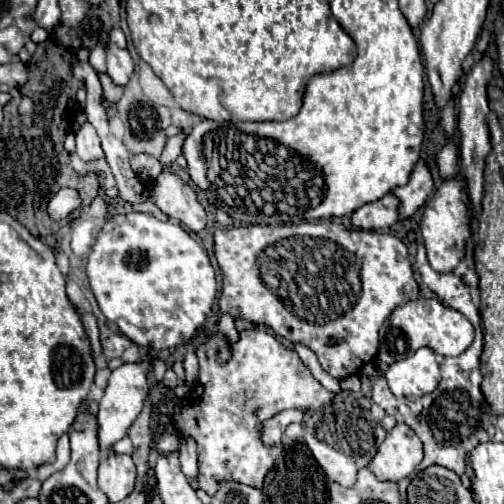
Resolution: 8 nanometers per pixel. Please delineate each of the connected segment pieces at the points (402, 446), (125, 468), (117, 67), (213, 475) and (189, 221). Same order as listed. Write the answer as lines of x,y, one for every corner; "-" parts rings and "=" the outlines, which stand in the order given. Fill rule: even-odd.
397,422
397,426
387,434
383,444
379,446
375,458
369,464
369,470
377,476
377,480
385,482
401,482
423,460
423,446
415,432
=
111,454
99,464
101,490
109,496
109,502
119,502
133,492
135,464
129,454
=
109,44
109,48
107,48
107,74
113,80
113,84
123,88
131,80
133,70
135,70
135,64
133,64
129,52
117,48
115,44
=
261,328
241,330
237,342
229,342
217,332
201,344
195,354
199,358
197,386
181,402
181,412
171,416
177,432
197,442
199,474
191,478
189,484
193,490
205,490
209,496
213,496
223,482
241,482
261,490
263,480
285,450
281,442
267,446
261,440
265,422
285,408
319,408
319,400
329,402
335,394
313,378
295,350
283,346
271,332
-
221,348
231,352
227,362
219,360
=
161,172
149,190
149,198
163,214
183,222
193,232
201,232
207,224
207,214
199,204
193,186
175,172

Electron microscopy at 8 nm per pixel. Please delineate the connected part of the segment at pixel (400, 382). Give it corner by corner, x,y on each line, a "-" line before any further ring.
419,348
413,356
391,364
385,378
397,398
425,396
433,392
441,380
437,356
431,348

